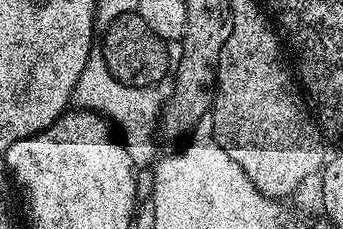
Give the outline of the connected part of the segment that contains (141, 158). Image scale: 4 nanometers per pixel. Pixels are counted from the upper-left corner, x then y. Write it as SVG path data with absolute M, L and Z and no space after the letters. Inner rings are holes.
M93 55L85 63L73 87L71 100L80 110L98 113L118 132L120 129L123 132L121 140L127 146L131 164L142 167L155 157L155 133L157 137L157 126L160 124L167 98L171 95L172 82L168 80L160 84L157 89L151 89L151 93L131 93L131 89L119 89L119 85L115 85L117 79L111 81L112 77L114 76L107 70L107 64L103 62L102 56Z

